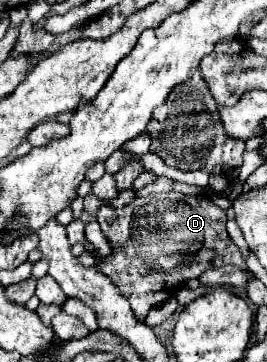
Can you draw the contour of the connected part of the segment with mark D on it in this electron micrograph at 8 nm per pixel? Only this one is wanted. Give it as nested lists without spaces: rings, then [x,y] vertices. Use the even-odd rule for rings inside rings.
[[[154,194],[154,196],[150,196],[148,200],[146,198],[136,198],[136,200],[132,200],[128,206],[124,206],[124,208],[110,208],[110,206],[100,206],[98,208],[98,222],[100,222],[100,228],[102,228],[102,232],[104,232],[104,236],[108,238],[108,242],[110,242],[110,246],[112,246],[112,254],[108,256],[108,258],[102,258],[100,260],[100,264],[98,264],[98,268],[120,288],[120,292],[122,292],[122,296],[124,298],[128,298],[128,302],[130,302],[130,306],[132,306],[132,312],[134,312],[134,316],[138,318],[138,322],[144,322],[144,318],[148,316],[148,312],[150,312],[150,308],[156,308],[156,306],[160,306],[160,304],[164,304],[172,294],[176,294],[178,290],[176,288],[180,288],[186,280],[192,280],[192,278],[198,278],[204,270],[208,270],[208,268],[214,268],[214,266],[224,266],[224,264],[234,264],[234,266],[240,266],[240,268],[246,268],[246,262],[244,262],[244,258],[242,258],[242,254],[240,254],[240,250],[238,250],[238,246],[228,238],[228,234],[224,232],[224,224],[226,224],[226,212],[222,210],[222,208],[218,208],[212,200],[208,200],[208,198],[202,198],[202,196],[194,196],[194,194]],[[148,234],[162,234],[162,240],[164,240],[164,234],[166,234],[166,238],[172,238],[172,244],[168,242],[166,246],[162,244],[162,246],[158,246],[156,248],[156,270],[152,270],[152,268],[148,268]]]

